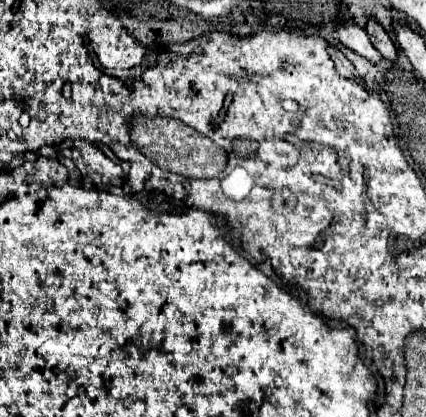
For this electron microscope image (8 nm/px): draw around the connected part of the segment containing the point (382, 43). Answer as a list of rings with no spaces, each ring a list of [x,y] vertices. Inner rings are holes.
[[[369,16],[369,22],[367,22],[367,26],[365,26],[365,32],[369,34],[371,42],[375,44],[375,48],[377,48],[385,58],[389,58],[389,60],[395,60],[395,58],[397,58],[397,48],[395,48],[395,44],[393,44],[393,40],[389,38],[389,34],[383,30],[383,26],[381,26],[375,18]]]

